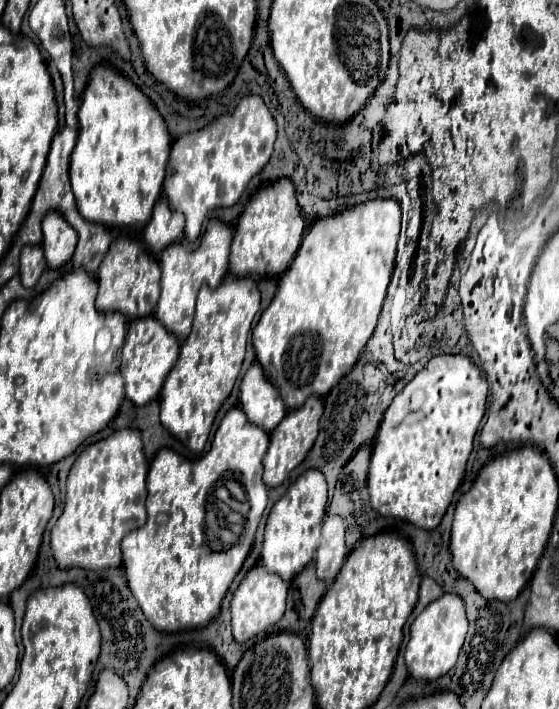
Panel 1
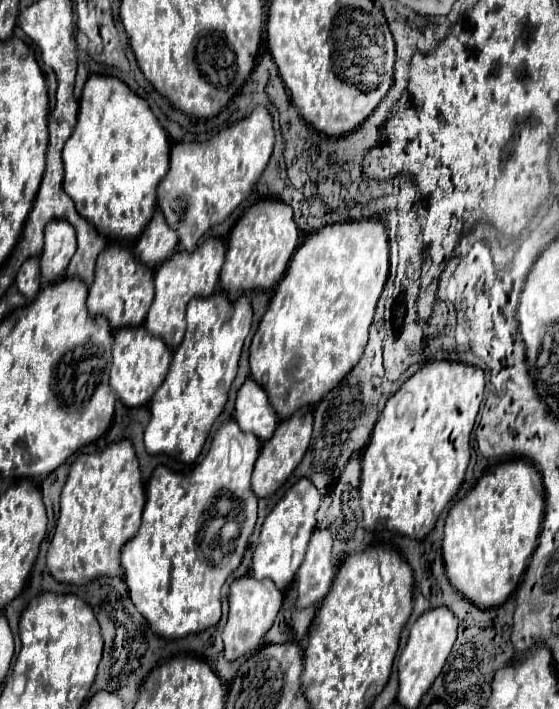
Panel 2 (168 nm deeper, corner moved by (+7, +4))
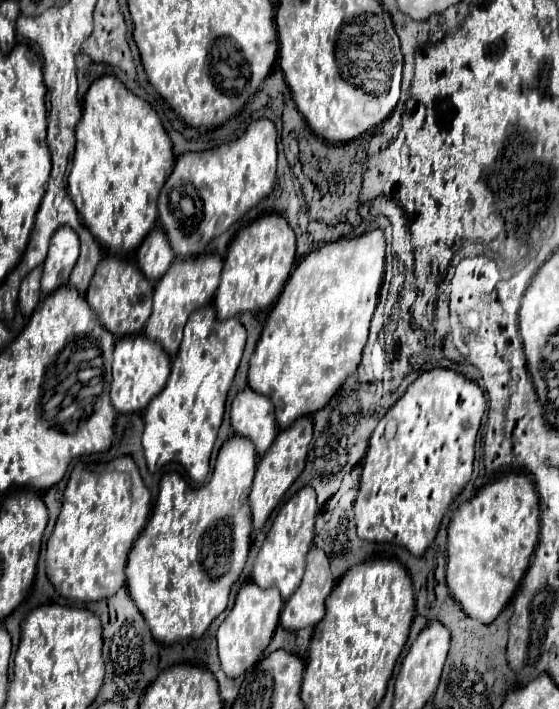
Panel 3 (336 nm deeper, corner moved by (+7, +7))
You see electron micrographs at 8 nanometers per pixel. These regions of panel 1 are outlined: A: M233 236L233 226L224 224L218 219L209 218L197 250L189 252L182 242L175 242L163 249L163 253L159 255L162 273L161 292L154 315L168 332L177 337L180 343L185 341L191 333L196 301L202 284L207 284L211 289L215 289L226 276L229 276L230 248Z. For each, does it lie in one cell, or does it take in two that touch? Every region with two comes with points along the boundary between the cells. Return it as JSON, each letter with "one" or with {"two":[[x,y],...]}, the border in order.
{"A":"one"}

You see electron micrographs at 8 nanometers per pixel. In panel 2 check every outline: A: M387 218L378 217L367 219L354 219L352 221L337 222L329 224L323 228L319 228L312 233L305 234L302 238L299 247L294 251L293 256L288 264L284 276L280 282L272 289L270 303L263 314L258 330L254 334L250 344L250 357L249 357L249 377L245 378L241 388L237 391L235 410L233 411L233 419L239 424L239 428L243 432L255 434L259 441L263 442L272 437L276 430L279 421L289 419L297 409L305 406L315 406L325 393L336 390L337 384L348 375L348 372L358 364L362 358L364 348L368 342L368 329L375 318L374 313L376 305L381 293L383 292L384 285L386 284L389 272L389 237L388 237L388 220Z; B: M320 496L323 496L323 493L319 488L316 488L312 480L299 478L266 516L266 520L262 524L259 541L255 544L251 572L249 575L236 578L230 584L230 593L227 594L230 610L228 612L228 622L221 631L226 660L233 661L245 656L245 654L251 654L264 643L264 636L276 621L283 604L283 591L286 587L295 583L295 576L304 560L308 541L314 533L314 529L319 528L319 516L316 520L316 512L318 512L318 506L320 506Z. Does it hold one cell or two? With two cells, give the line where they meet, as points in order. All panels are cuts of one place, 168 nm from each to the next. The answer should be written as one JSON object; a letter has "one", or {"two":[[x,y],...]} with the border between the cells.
{"A":{"two":[[250,375],[267,394],[269,403],[279,420]]},"B":{"two":[[249,574],[257,579],[267,577],[282,591]]}}

